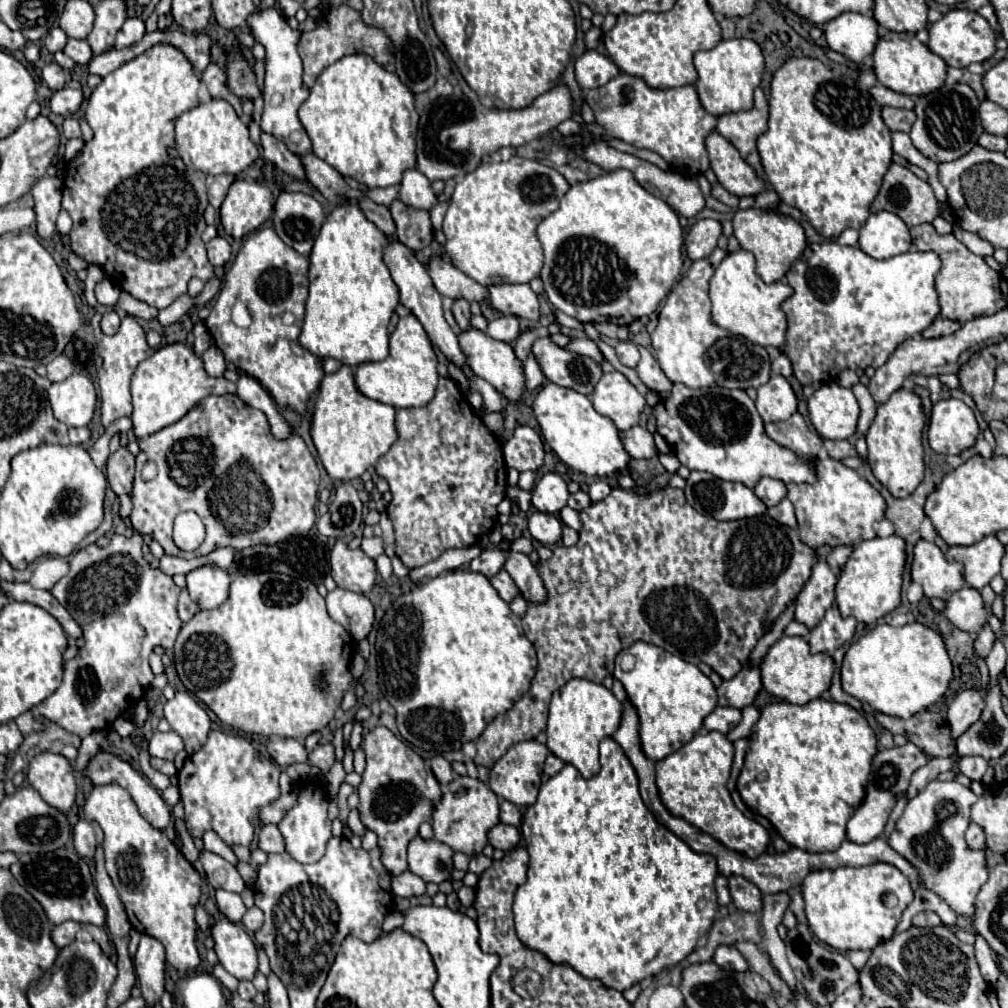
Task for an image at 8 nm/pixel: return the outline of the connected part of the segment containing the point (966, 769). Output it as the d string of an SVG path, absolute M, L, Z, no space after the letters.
M976 755L960 757L960 761L958 761L958 769L960 769L968 779L976 779L976 781L982 779L982 775L986 773L986 767L988 767L988 761L982 759L982 757L976 757Z

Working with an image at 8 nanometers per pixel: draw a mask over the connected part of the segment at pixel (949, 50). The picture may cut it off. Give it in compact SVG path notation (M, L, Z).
M950 9L940 21L936 21L928 27L926 45L932 53L942 57L948 67L964 69L970 63L982 63L984 59L992 57L996 51L994 41L996 41L996 35L984 17L980 17L974 11L966 11L966 9Z

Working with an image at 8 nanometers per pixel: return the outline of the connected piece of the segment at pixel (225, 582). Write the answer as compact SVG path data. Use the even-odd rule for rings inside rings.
M200 567L186 575L188 593L200 609L216 609L226 601L230 575L220 567Z

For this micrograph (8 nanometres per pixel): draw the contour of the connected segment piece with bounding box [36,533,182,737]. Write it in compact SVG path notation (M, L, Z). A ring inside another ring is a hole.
M134 533L130 539L124 535L110 535L108 547L90 545L86 549L80 549L70 559L68 575L64 575L50 589L50 593L82 627L86 643L80 647L74 659L64 663L62 685L48 699L38 703L36 709L46 721L52 721L78 737L86 737L94 731L110 727L116 717L132 709L138 699L142 699L150 689L150 683L154 679L148 663L150 653L156 646L166 649L166 643L174 643L182 627L182 621L176 615L180 587L174 585L170 575L164 575L160 569L150 569L142 557L142 535Z

